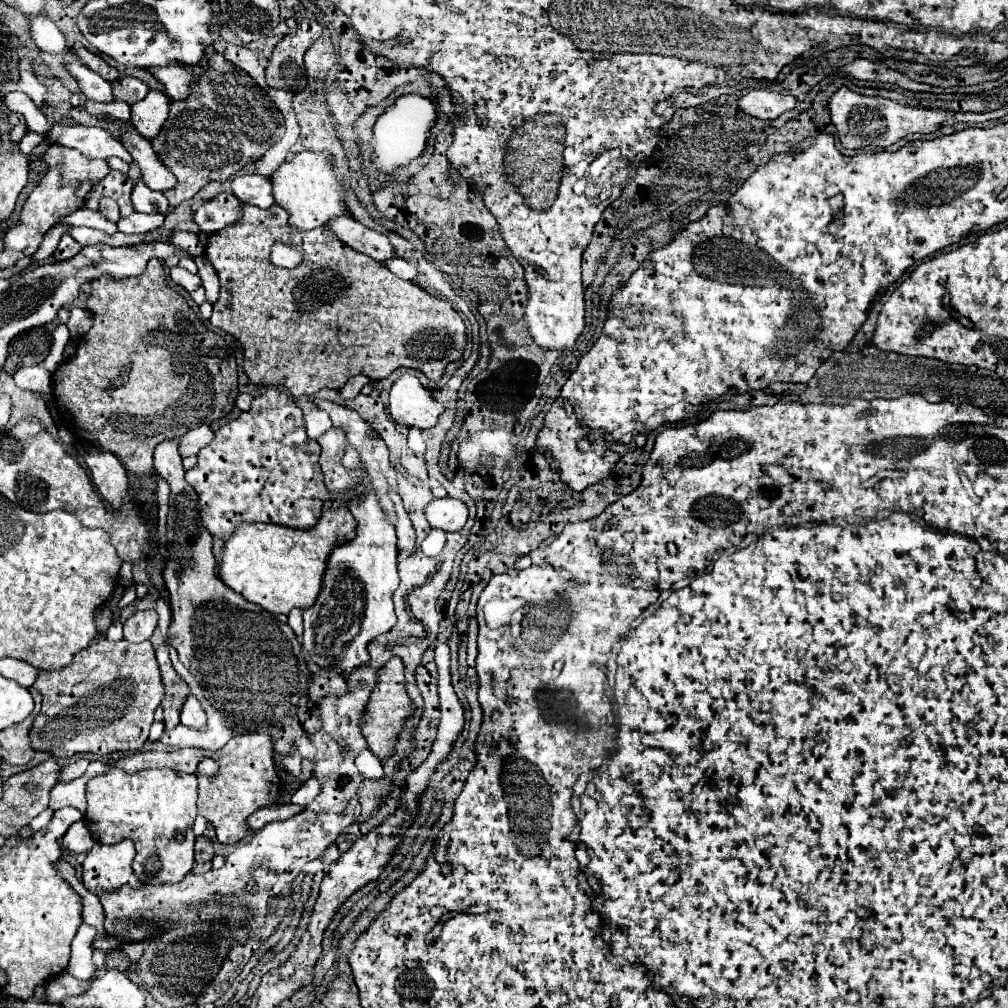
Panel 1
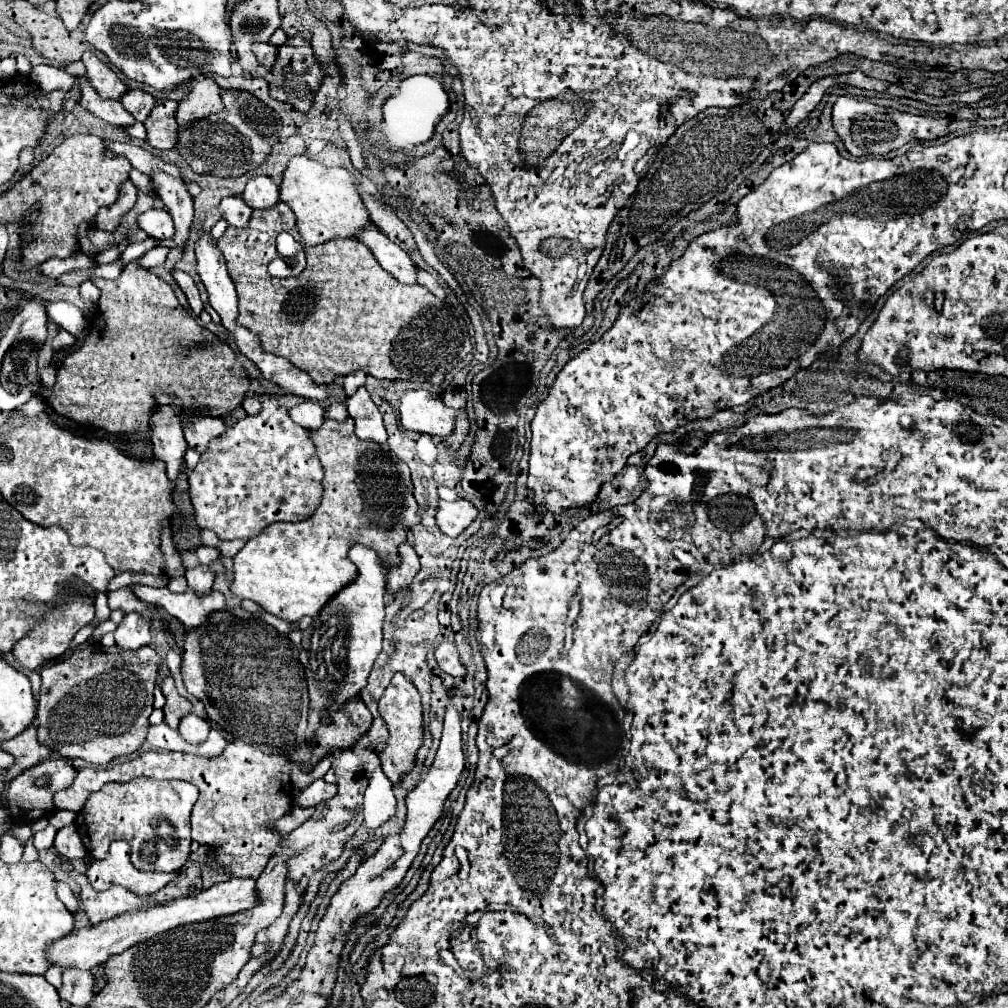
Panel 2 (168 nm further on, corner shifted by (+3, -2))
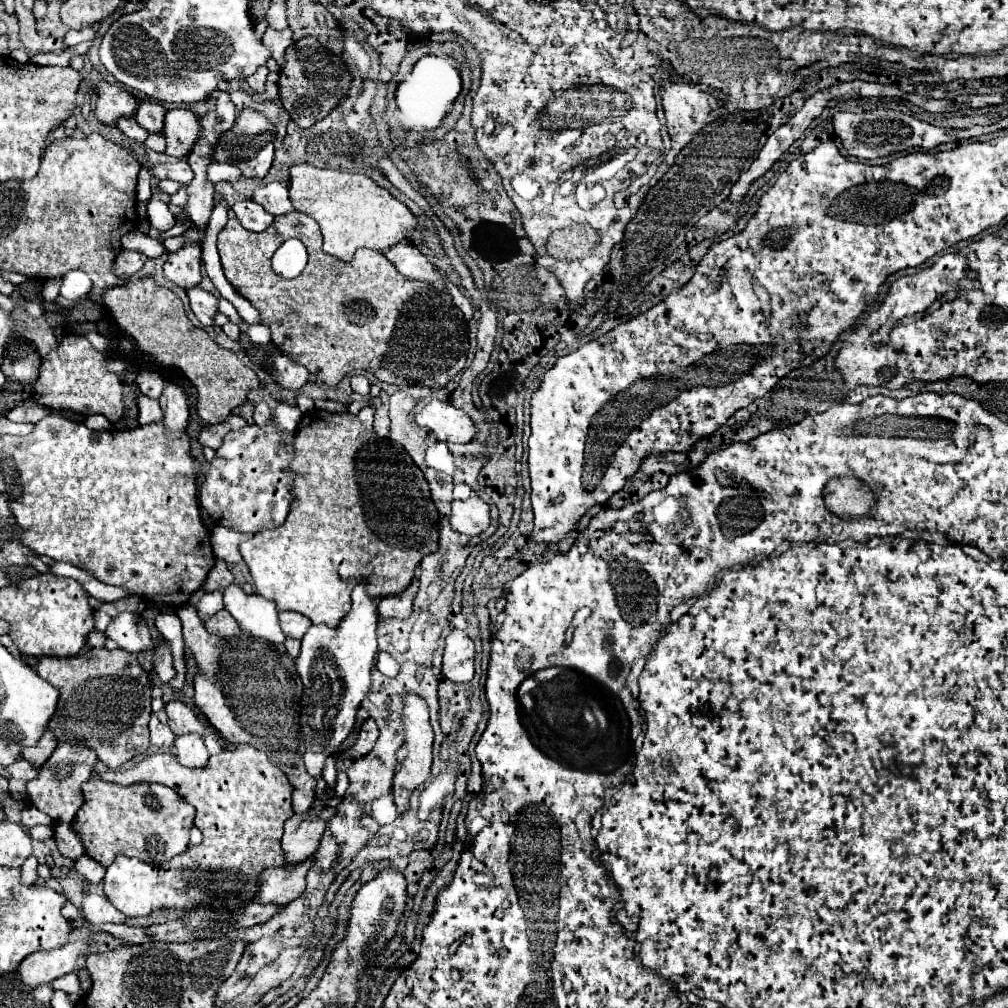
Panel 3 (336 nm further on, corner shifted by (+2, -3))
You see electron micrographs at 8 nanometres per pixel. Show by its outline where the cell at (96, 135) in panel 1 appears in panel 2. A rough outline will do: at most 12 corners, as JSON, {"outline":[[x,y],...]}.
{"outline":[[105,142],[107,152],[125,156],[133,168],[143,174],[165,170],[181,176],[171,162],[157,158],[135,144]]}

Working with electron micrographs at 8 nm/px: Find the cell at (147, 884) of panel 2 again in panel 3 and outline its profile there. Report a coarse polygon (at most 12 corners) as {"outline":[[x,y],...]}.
{"outline":[[246,743],[206,767],[156,753],[92,777],[172,787],[200,845],[124,855],[104,895],[126,917],[244,909],[282,867],[284,771]]}

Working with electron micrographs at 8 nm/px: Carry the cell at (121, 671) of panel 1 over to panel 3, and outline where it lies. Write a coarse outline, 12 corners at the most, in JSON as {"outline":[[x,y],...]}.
{"outline":[[134,653],[42,657],[48,723],[116,769],[148,749],[152,685]]}

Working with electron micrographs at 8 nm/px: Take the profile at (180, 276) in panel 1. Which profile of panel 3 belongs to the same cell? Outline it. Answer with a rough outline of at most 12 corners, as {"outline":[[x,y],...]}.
{"outline":[[200,287],[188,293],[194,315],[212,325],[212,317],[218,313],[216,297]]}

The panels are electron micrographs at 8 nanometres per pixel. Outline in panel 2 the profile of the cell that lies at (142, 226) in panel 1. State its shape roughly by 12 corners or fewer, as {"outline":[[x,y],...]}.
{"outline":[[151,208],[139,216],[139,226],[157,240],[173,236],[167,210]]}

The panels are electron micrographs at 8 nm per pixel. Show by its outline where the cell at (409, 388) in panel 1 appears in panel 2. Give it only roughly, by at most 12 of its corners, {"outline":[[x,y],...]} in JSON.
{"outline":[[419,388],[401,398],[405,430],[445,438],[457,414]]}

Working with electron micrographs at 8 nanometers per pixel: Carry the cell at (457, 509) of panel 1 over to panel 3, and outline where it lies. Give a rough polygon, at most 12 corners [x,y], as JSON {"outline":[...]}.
{"outline":[[480,497],[452,501],[450,525],[470,537],[490,525]]}

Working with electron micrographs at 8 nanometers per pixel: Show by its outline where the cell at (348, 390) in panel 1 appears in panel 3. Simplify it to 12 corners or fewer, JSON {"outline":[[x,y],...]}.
{"outline":[[354,375],[352,391],[368,395],[370,383],[364,375]]}

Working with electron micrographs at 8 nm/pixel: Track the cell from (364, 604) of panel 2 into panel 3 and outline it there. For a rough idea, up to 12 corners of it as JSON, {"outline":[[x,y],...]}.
{"outline":[[368,581],[338,627],[312,625],[296,659],[304,765],[354,729],[378,651]]}

